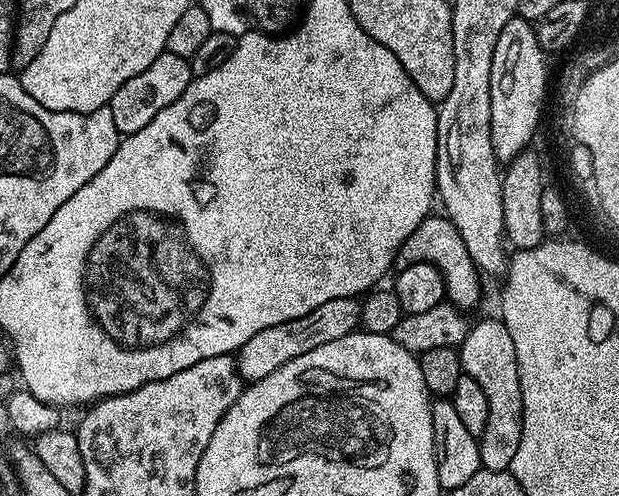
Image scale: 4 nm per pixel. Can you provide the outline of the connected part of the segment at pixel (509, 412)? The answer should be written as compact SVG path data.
M501 318L482 319L474 323L464 337L460 354L462 356L462 369L465 375L472 377L480 389L484 389L484 397L488 397L488 425L484 425L484 433L478 441L480 461L484 471L509 471L512 457L516 457L516 448L520 446L520 433L522 432L522 398L520 397L520 373L516 369L516 345L512 345L512 336L503 325Z

